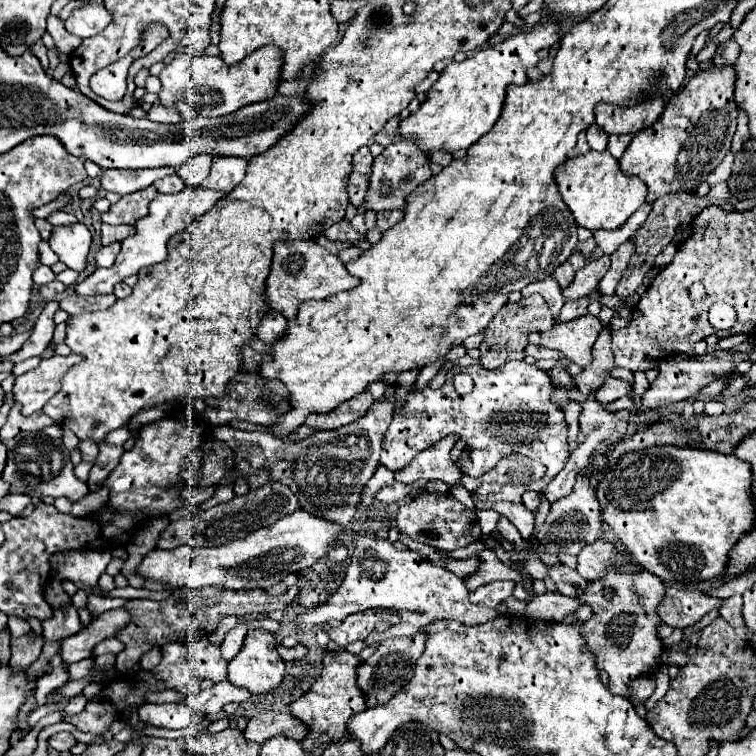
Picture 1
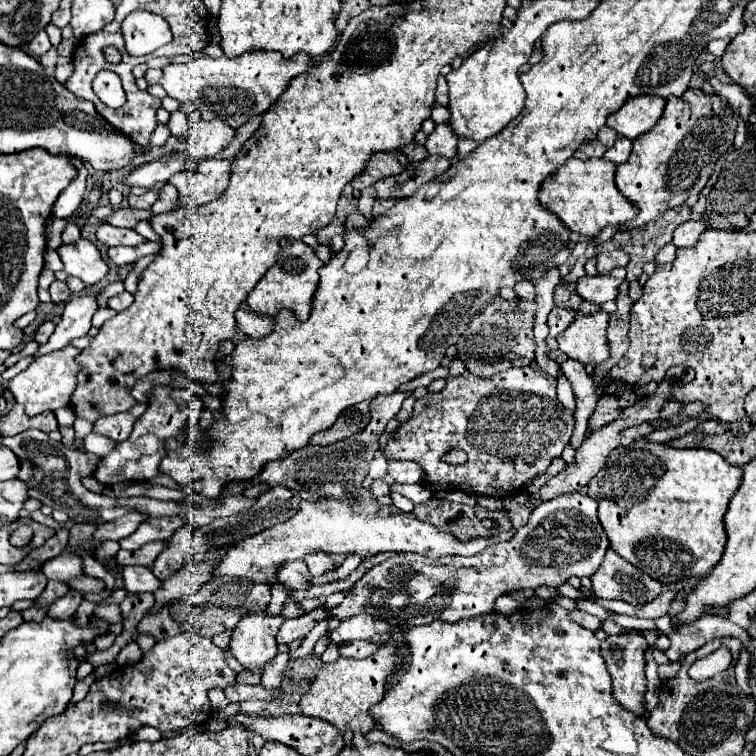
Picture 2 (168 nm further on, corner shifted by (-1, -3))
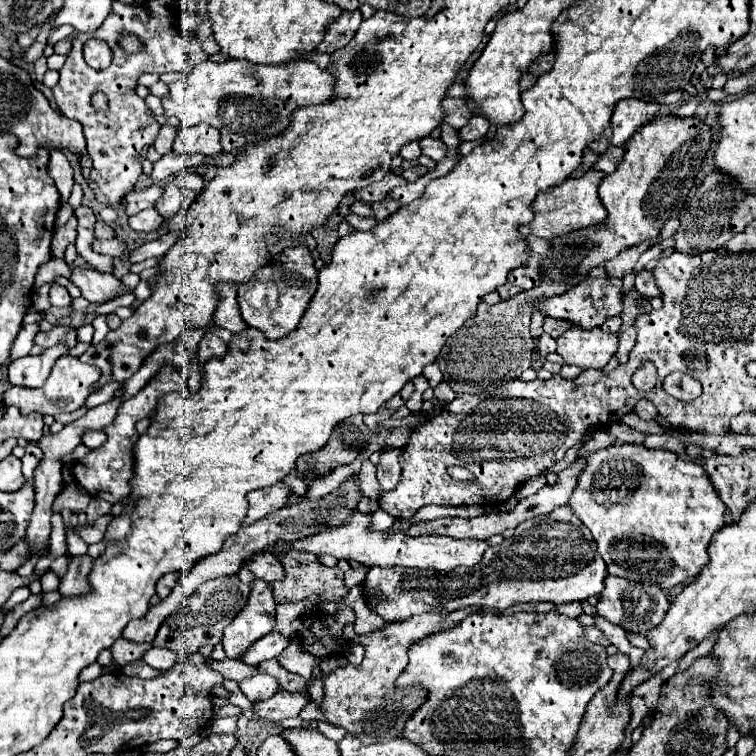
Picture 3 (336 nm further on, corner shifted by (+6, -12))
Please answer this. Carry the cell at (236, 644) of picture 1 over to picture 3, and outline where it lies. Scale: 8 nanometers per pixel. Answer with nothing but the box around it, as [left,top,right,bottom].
[239,674,279,702]

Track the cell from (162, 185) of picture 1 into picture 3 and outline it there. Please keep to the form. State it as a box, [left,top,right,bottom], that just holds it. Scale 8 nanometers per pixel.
[129,208,163,232]

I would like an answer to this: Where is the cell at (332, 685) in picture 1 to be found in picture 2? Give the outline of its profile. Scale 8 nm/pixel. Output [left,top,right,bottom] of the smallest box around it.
[300,635,406,735]

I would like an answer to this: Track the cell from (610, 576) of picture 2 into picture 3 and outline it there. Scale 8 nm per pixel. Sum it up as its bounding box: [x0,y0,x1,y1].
[597,576,669,634]

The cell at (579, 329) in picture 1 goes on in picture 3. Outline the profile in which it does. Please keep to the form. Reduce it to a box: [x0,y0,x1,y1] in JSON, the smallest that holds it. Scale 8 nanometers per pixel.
[557,326,617,370]

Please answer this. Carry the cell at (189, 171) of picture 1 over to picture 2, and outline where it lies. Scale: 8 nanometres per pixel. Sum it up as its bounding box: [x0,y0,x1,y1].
[184,119,236,171]

